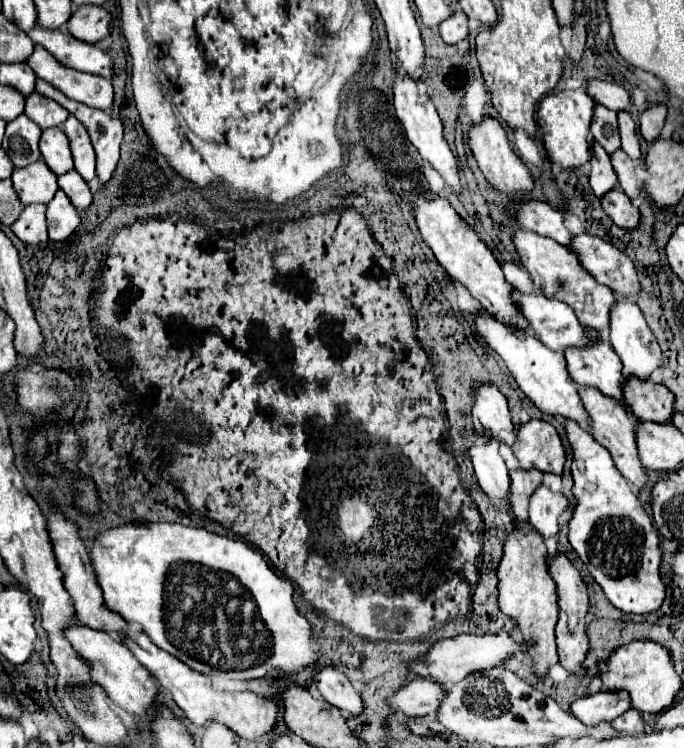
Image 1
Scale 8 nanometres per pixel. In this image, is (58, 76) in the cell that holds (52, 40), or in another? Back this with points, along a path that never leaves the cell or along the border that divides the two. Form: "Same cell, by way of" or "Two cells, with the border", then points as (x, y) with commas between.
Two cells, with the border (35, 46), (41, 46), (42, 50), (49, 51), (50, 56), (57, 59), (58, 64), (66, 68), (69, 67), (70, 70), (82, 71), (86, 74)

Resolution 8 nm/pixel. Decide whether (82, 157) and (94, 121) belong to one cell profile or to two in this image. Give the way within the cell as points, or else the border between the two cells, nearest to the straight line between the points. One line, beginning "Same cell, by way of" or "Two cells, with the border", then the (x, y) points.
Two cells, with the border (70, 116), (77, 118), (82, 123), (82, 126), (85, 126), (91, 138), (96, 155), (96, 176)

